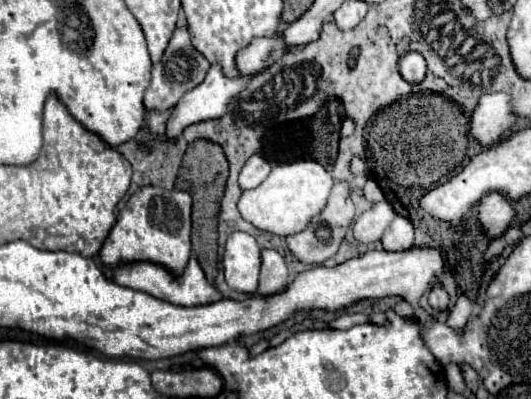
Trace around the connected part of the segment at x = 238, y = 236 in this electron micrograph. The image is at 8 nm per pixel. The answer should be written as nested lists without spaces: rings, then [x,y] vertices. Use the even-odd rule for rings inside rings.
[[[246,232],[230,234],[222,256],[226,284],[242,294],[256,294],[260,272],[260,246]]]

